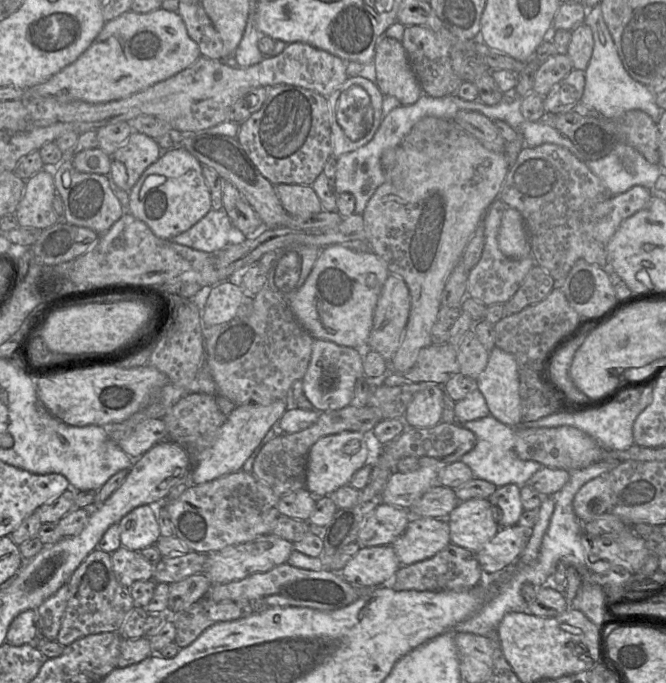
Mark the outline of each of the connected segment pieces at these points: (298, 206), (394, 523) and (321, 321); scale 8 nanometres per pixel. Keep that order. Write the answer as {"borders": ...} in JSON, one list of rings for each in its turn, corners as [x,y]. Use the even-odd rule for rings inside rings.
{"borders":[[[[277,184],[276,194],[289,215],[311,215],[323,210],[311,185]]],[[[381,504],[366,518],[356,542],[361,548],[392,545],[404,533],[411,519],[408,510]]],[[[343,244],[330,245],[320,250],[311,273],[289,306],[314,339],[365,350],[374,310],[389,274],[386,262],[373,251],[359,252]]]]}

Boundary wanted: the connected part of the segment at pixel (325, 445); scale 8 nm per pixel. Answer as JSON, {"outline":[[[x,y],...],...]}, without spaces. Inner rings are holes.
{"outline":[[[343,431],[318,440],[310,449],[307,462],[305,489],[314,497],[329,496],[342,486],[349,485],[353,475],[362,469],[371,458],[372,440],[369,433]],[[353,440],[358,440],[360,448],[354,455],[347,455],[344,447]]]}

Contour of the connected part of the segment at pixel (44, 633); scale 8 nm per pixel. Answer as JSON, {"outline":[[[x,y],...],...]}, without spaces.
{"outline":[[[67,583],[47,598],[38,608],[38,637],[56,640],[67,606],[69,589]]]}

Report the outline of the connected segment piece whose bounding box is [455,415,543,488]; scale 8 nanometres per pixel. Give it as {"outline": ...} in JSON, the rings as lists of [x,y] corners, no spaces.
{"outline":[[[491,415],[465,423],[459,422],[456,418],[455,426],[470,430],[477,438],[474,449],[461,458],[461,461],[472,470],[475,478],[491,482],[498,488],[508,484],[522,487],[543,467],[536,461],[520,459],[514,450],[515,428],[501,423]]]}

